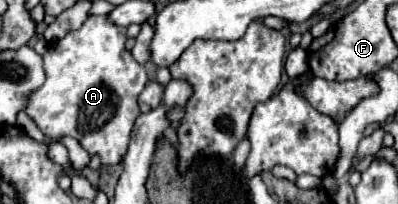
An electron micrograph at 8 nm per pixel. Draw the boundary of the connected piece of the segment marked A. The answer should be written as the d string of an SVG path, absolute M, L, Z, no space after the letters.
M88 17L86 23L70 31L64 39L54 41L46 55L44 55L44 71L46 71L46 83L38 87L38 91L30 93L30 99L24 107L26 115L38 125L38 129L52 137L54 141L62 137L74 137L80 141L80 145L92 155L100 157L102 167L116 167L122 163L126 155L126 147L130 143L130 133L134 127L134 121L140 117L138 107L138 95L144 89L148 75L144 65L140 65L130 51L124 49L126 43L126 29L110 23L106 17Z

